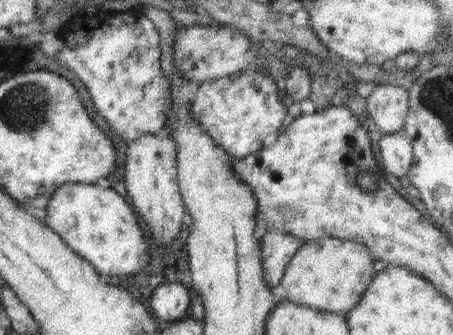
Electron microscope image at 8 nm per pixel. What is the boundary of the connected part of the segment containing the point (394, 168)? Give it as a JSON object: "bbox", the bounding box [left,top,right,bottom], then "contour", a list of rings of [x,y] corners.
{"bbox":[379,132,414,177],"contour":[[[403,132],[383,134],[379,143],[381,165],[384,173],[402,177],[413,164],[414,154],[411,141]]]}

